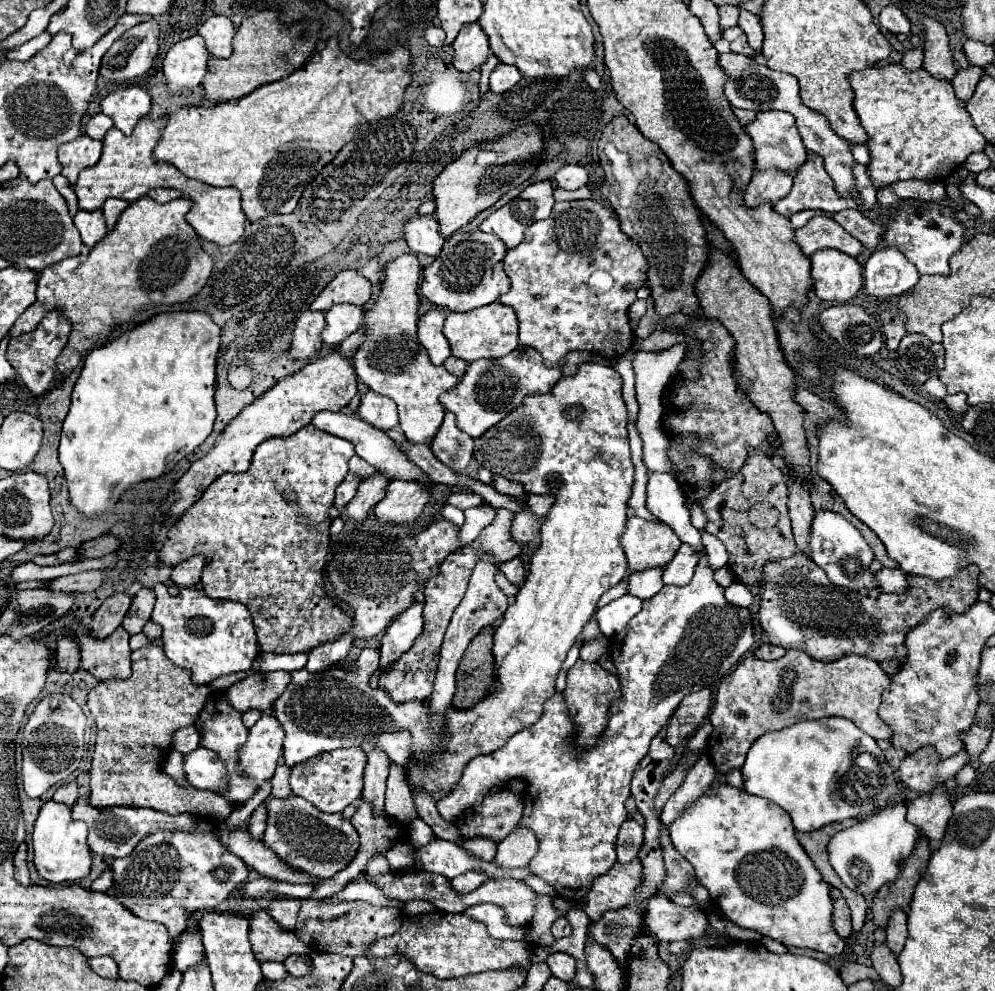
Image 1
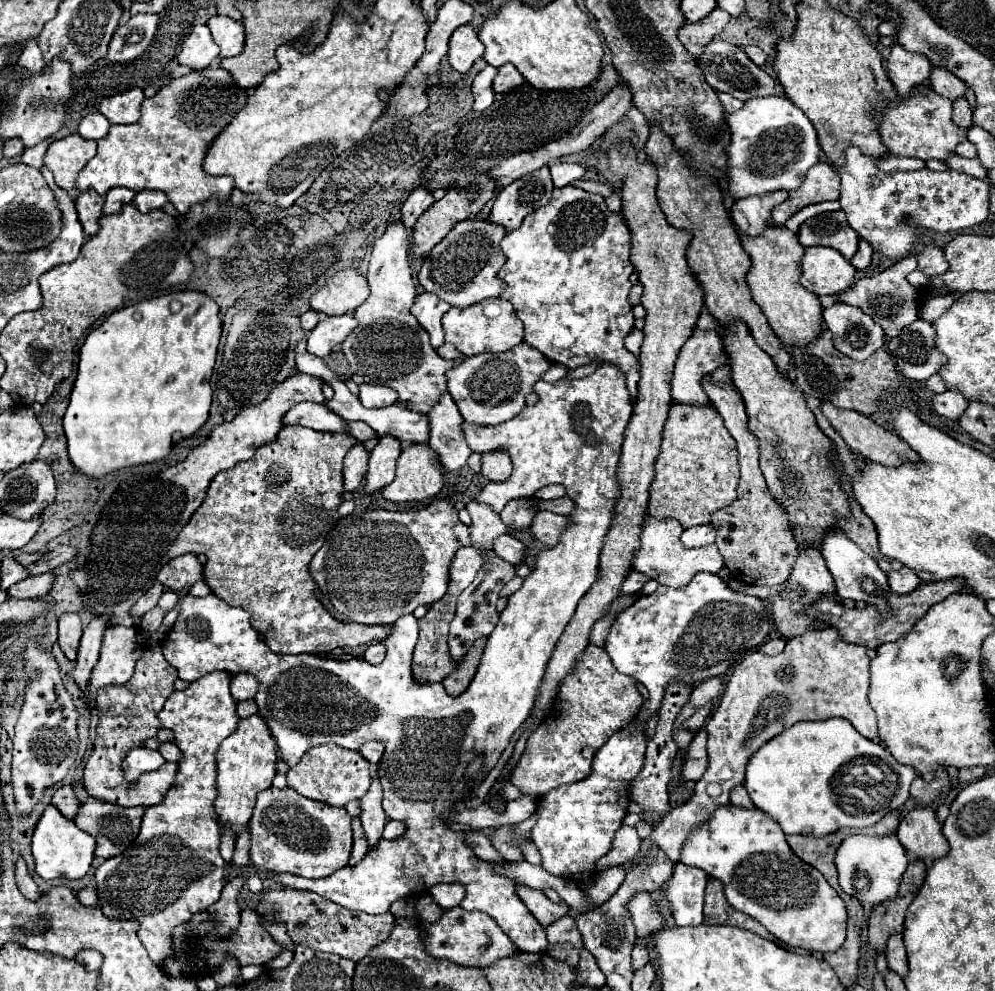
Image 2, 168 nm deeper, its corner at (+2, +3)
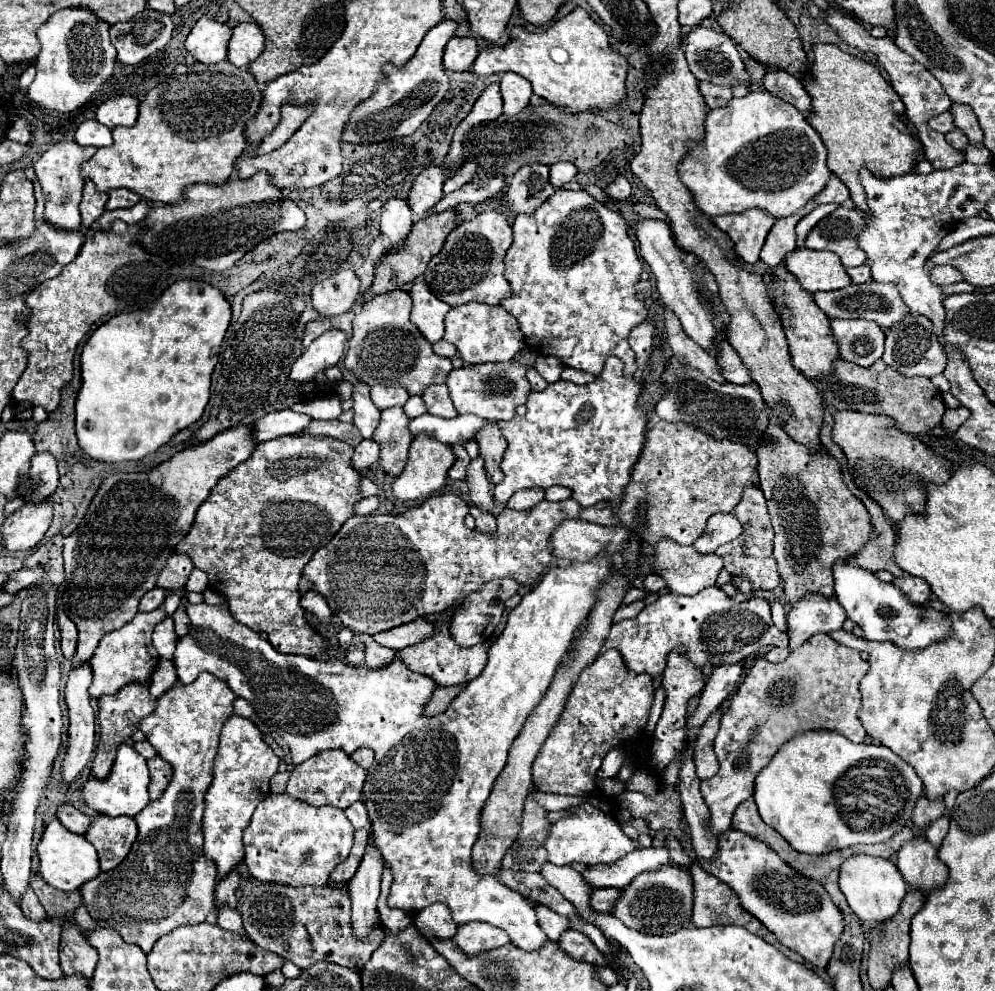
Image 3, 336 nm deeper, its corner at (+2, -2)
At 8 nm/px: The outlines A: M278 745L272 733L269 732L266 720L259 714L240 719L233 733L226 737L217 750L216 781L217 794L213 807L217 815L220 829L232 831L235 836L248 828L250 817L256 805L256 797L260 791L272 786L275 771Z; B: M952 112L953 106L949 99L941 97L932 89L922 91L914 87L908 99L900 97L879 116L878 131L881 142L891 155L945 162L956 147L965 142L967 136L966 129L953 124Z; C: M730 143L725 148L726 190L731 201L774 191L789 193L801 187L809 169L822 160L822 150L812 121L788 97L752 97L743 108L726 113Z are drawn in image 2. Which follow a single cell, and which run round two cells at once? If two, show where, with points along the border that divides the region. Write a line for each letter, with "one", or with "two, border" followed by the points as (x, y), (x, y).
A: one
B: one
C: one

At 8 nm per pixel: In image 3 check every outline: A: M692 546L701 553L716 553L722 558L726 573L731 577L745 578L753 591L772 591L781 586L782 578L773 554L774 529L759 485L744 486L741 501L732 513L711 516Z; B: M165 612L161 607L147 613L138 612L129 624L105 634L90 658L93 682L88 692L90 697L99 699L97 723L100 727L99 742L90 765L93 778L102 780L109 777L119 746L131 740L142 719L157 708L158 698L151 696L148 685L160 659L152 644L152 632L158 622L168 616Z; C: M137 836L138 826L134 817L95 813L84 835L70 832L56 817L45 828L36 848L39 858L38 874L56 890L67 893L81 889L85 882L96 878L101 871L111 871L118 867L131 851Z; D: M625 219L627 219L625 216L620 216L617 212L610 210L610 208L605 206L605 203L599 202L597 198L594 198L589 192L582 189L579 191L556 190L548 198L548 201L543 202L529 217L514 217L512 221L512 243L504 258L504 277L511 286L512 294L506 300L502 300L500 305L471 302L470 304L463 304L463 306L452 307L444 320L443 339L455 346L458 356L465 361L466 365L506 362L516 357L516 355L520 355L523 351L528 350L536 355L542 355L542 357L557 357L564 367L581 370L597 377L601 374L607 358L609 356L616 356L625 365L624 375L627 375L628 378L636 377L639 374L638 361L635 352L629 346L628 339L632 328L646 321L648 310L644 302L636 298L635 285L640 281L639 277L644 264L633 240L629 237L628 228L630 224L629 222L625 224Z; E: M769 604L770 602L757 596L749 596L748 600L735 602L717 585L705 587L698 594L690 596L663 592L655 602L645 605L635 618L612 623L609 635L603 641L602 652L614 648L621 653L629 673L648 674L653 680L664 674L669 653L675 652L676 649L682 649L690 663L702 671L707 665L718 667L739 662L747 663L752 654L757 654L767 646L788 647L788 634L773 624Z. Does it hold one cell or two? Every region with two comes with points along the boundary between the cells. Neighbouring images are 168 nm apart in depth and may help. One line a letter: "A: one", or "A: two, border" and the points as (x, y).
A: two, border (731, 513), (739, 522), (741, 531), (731, 541), (720, 545), (715, 552)
B: two, border (148, 683), (129, 681), (114, 693), (103, 694), (97, 698)
C: two, border (84, 835), (97, 854), (101, 870)
D: two, border (499, 305), (518, 323), (526, 349)
E: one

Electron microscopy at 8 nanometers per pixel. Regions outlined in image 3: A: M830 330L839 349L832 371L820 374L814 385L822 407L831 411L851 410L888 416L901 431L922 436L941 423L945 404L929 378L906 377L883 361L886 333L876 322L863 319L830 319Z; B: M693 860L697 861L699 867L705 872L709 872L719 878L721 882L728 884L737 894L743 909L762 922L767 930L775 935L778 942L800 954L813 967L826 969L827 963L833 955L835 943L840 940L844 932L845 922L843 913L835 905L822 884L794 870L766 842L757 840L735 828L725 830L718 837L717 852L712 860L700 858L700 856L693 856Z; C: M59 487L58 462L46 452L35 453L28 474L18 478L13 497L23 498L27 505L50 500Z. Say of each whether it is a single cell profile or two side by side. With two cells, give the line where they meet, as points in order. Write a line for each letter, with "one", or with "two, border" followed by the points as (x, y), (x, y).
A: two, border (839, 357), (865, 367), (876, 359), (881, 359)
B: one
C: one

